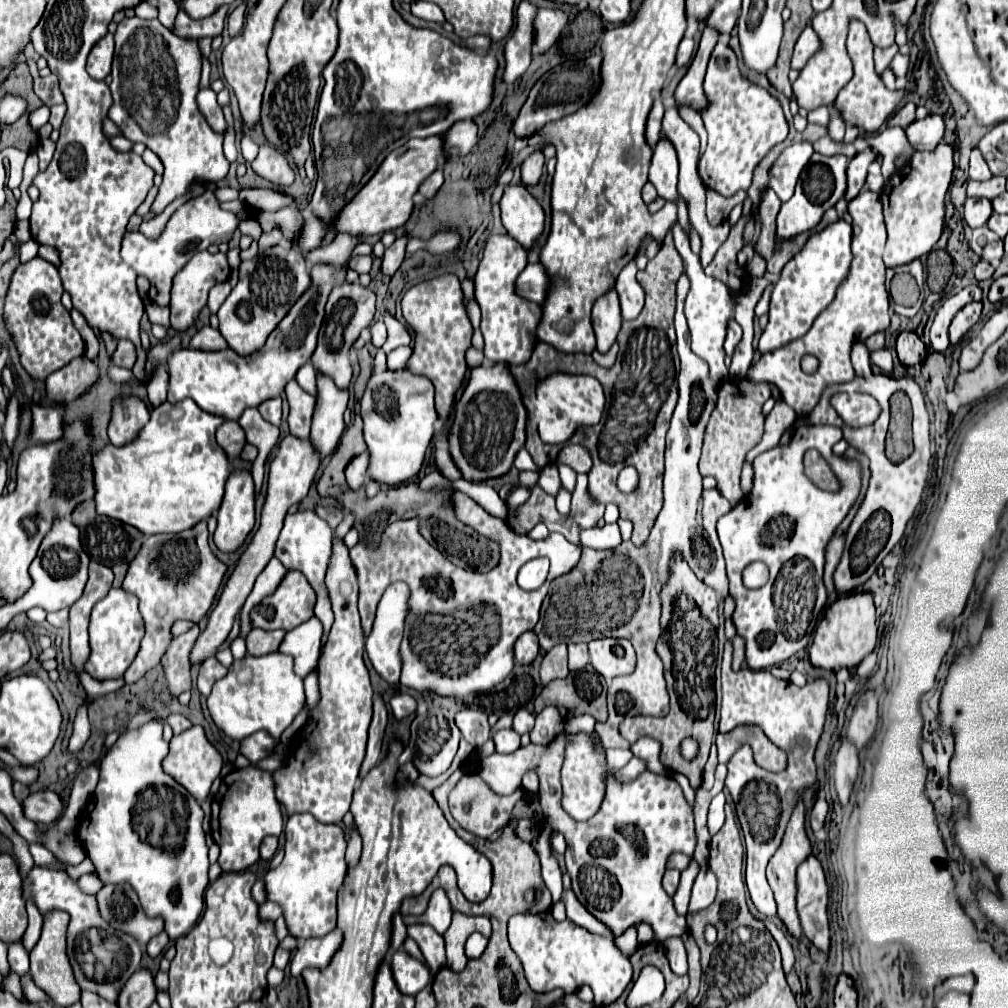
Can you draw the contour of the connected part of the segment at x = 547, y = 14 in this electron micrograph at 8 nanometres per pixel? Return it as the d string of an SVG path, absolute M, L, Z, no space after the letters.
M540 8L538 10L538 20L534 20L534 48L532 54L542 54L550 50L564 26L568 24L568 14L560 8Z

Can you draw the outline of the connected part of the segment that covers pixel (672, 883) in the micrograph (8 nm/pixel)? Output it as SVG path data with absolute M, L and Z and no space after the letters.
M666 870L664 880L662 880L662 886L664 886L664 890L666 890L668 896L674 896L676 894L678 884L680 884L680 870Z

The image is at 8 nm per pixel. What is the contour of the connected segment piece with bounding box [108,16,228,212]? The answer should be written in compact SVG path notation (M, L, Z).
M138 16L124 18L118 24L118 30L114 34L116 38L116 52L112 62L112 98L114 104L110 108L110 120L114 120L126 138L132 142L146 144L152 152L156 152L164 164L164 180L159 186L158 196L152 204L154 212L162 212L166 204L172 200L186 196L190 190L192 180L204 180L204 182L218 182L228 172L228 160L222 152L222 134L214 132L204 116L200 114L196 106L196 94L200 84L200 70L202 70L202 54L196 39L180 38L172 34L166 26L160 24L158 18L154 20L142 20Z

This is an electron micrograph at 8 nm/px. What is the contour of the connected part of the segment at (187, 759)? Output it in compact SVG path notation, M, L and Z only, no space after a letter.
M192 726L188 730L184 730L178 736L172 736L170 740L170 754L164 760L164 772L168 772L170 776L174 776L178 780L178 784L182 784L198 802L206 800L212 782L220 776L220 770L224 766L224 760L220 756L220 752L208 742L204 728L202 726Z

